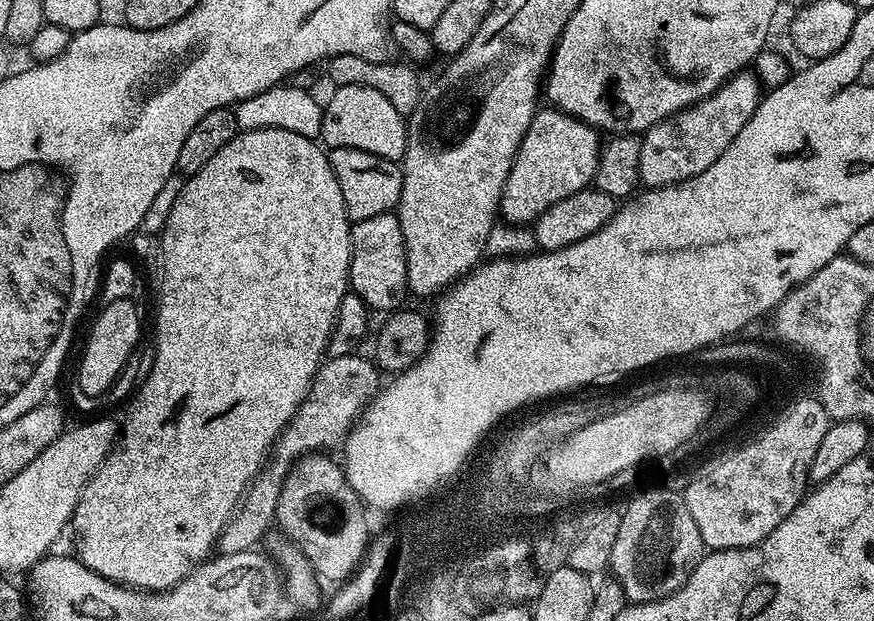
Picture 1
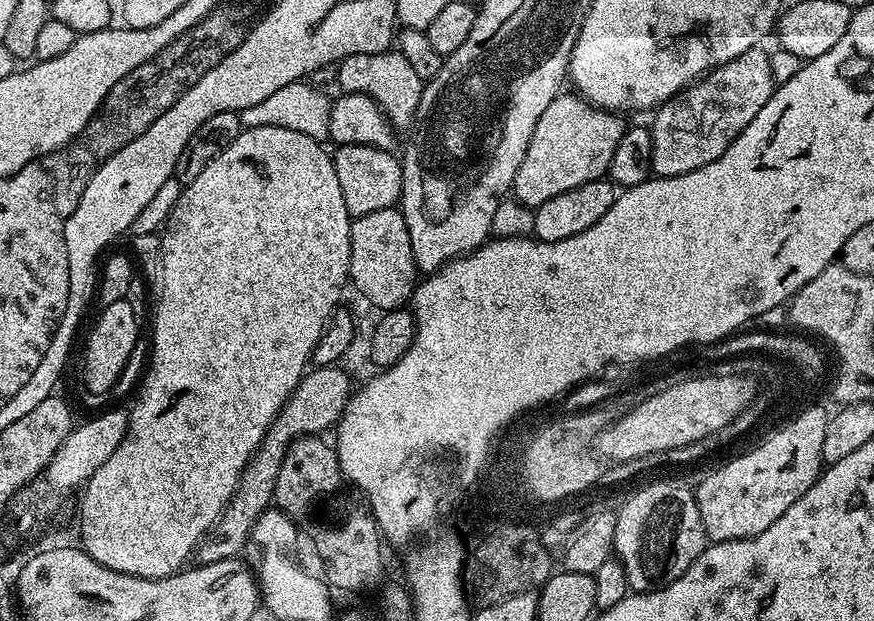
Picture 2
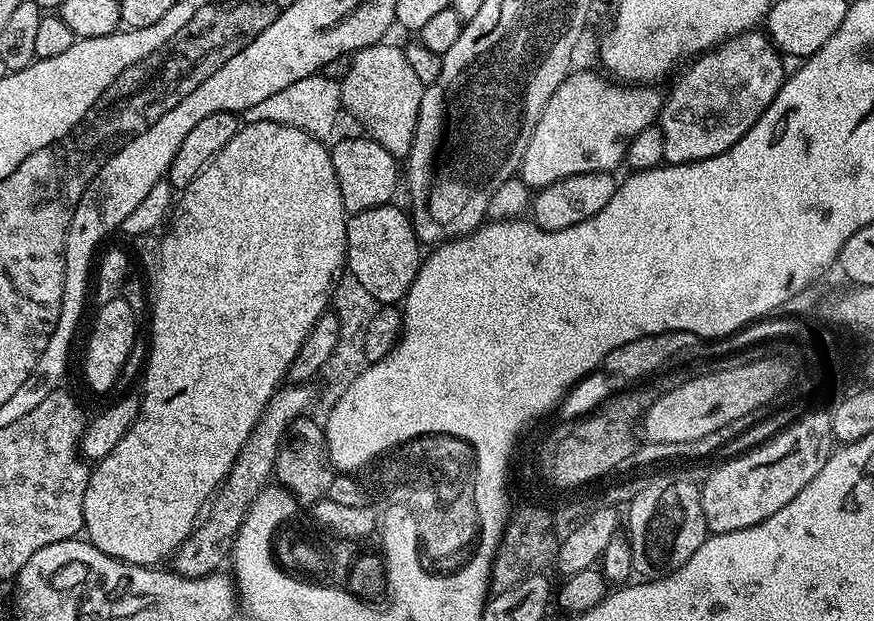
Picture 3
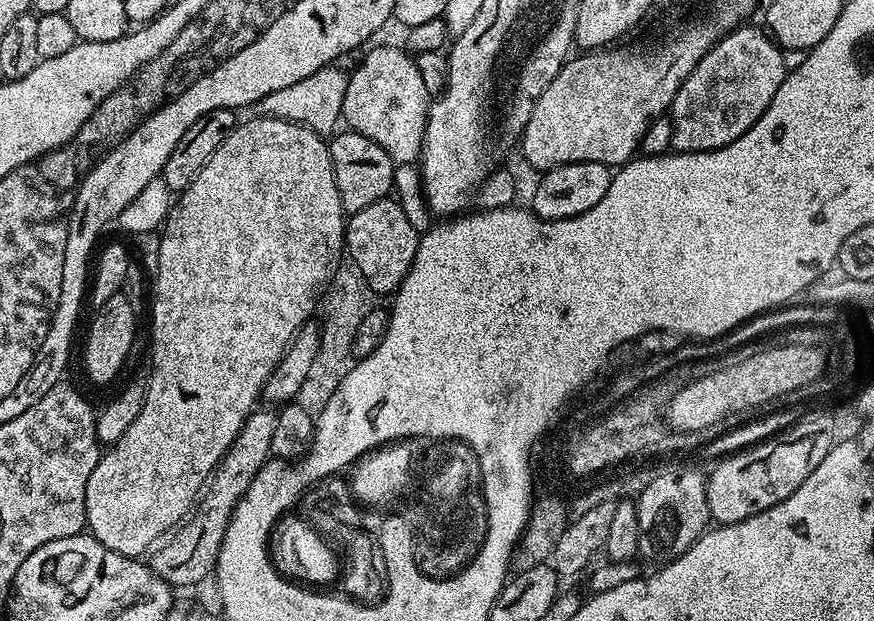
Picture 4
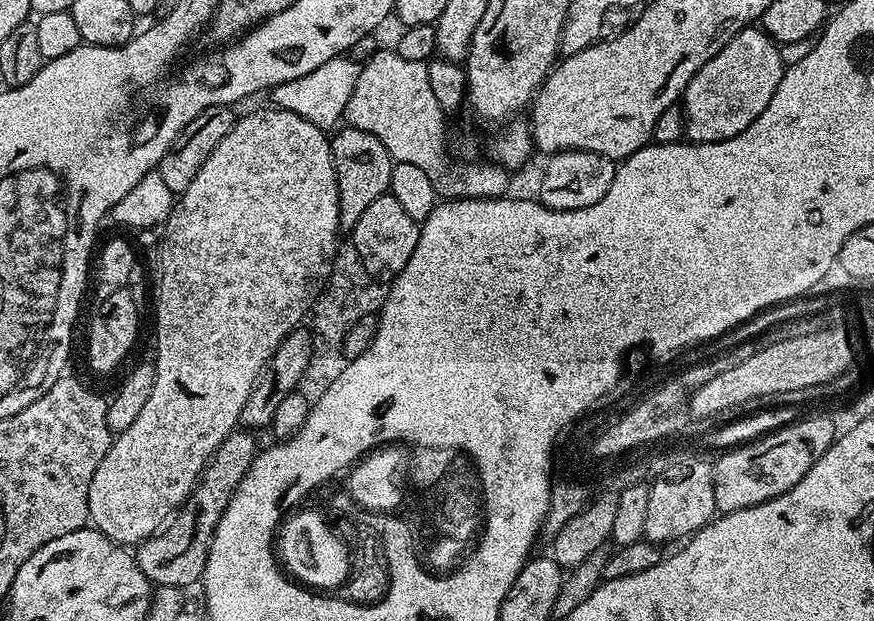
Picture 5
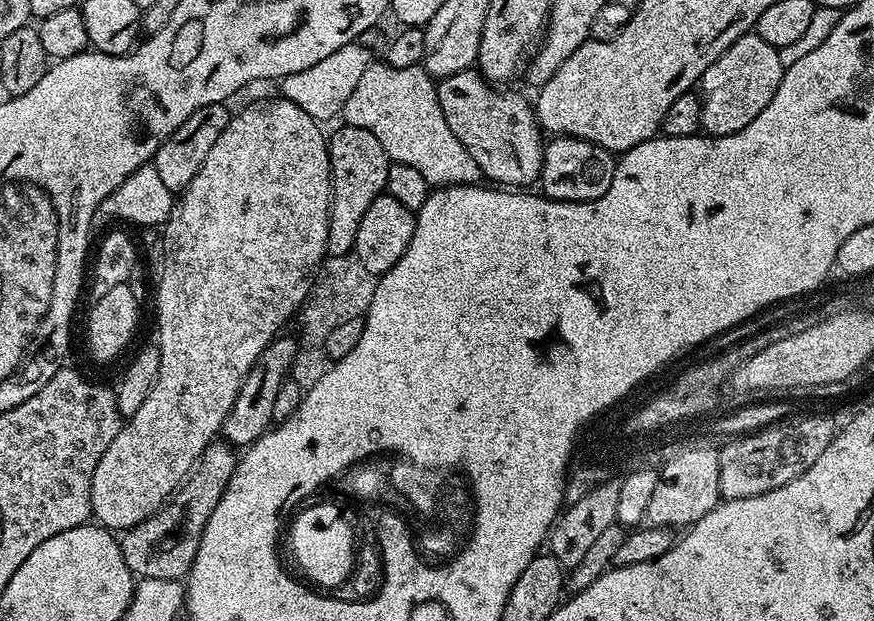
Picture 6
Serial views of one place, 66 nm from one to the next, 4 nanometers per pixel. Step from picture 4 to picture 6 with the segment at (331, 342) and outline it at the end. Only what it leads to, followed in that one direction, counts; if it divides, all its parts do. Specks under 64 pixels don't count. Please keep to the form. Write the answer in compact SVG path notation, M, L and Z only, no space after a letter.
M354 252L329 257L320 266L300 312L304 334L299 339L295 362L290 369L291 379L305 390L312 388L330 367L328 356L324 353L326 336L335 326L340 326L353 318L362 318L368 312L370 302L373 301L376 282L377 277L366 270L366 266L362 265Z

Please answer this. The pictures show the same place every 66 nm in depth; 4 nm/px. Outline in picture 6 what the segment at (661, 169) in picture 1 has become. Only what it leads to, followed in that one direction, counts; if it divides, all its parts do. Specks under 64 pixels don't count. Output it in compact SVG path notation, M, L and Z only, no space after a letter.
M755 32L740 36L707 68L700 79L701 127L710 136L737 133L769 105L784 67L777 48Z

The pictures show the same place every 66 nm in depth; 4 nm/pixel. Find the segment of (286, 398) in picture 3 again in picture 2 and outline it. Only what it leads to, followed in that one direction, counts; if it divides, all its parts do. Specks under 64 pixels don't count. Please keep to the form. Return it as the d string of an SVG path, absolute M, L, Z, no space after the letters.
M316 366L305 372L300 384L290 394L272 425L266 430L258 450L240 475L240 484L232 496L232 501L225 506L220 519L206 532L196 545L194 560L197 565L223 560L235 560L248 547L248 537L252 527L262 513L267 512L276 494L276 479L282 466L286 450L299 436L315 436L327 433L340 423L340 416L348 404L348 398L354 391L353 381L340 366Z

